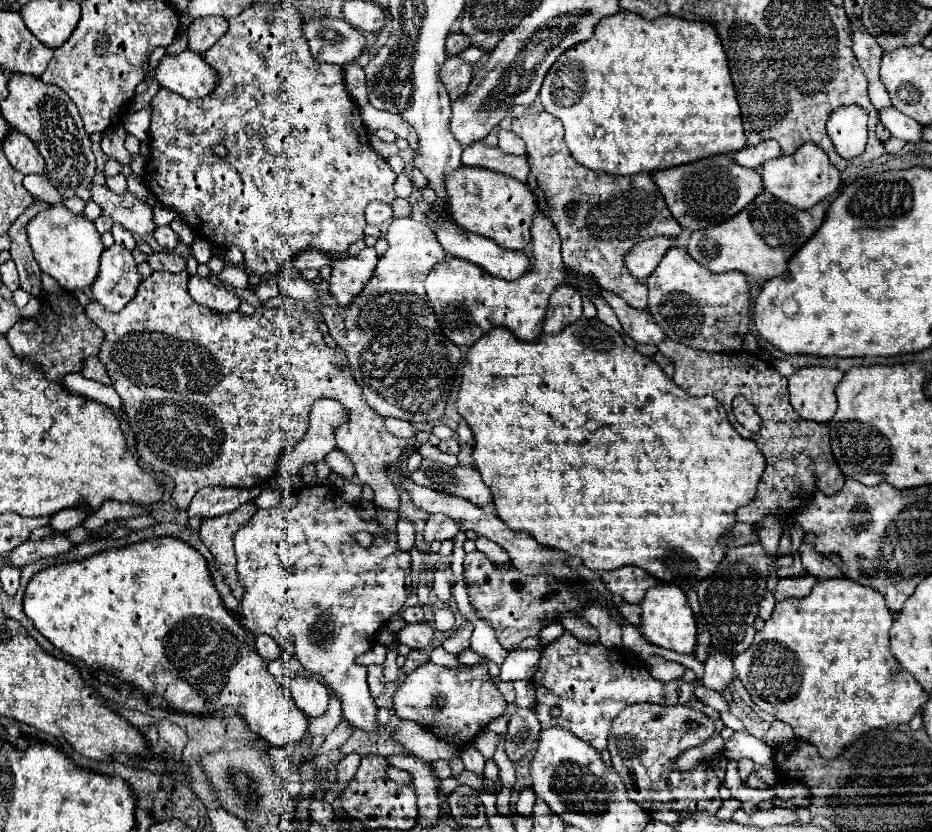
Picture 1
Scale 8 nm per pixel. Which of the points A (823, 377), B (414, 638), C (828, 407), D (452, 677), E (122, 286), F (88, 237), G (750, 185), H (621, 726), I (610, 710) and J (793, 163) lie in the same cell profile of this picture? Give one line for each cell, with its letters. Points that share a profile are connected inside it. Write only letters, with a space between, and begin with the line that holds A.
A C
B
D
E
F
G
H
I
J

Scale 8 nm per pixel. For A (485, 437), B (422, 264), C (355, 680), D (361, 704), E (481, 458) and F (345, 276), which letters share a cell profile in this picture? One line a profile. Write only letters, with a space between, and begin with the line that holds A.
A E
B
C D
F

